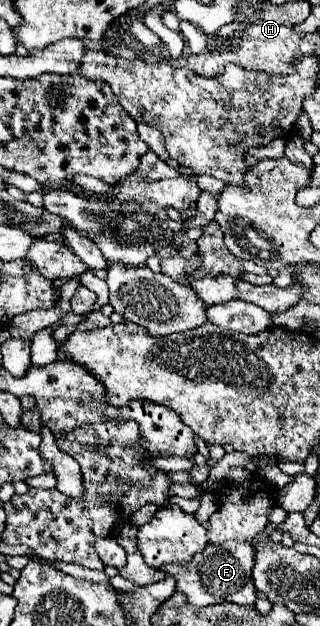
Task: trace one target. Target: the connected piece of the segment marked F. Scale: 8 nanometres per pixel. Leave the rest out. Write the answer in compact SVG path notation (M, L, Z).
M268 523L262 533L258 533L252 541L226 541L220 545L208 545L204 551L196 553L194 559L186 565L166 565L160 571L176 579L176 593L184 593L188 603L196 607L206 607L214 603L236 603L236 605L254 605L256 603L256 589L250 581L252 567L254 567L254 553L256 543L266 541L272 531L278 531L278 525Z

